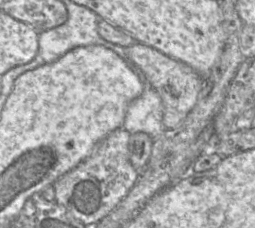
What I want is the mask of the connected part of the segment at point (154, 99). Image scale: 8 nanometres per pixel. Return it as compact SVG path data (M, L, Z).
M144 80L143 93L128 106L123 128L129 133L144 132L153 139L167 130L163 124L164 106L158 92Z

